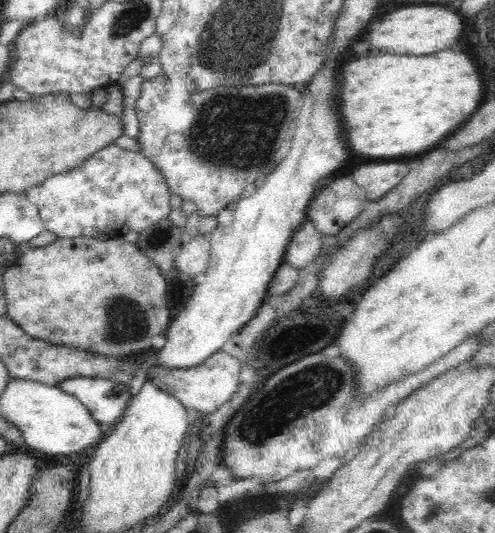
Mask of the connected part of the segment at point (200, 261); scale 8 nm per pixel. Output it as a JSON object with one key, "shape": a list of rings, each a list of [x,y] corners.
{"shape":[[[198,234],[188,244],[181,244],[173,266],[176,266],[184,276],[201,279],[210,255],[211,241],[207,235]]]}

